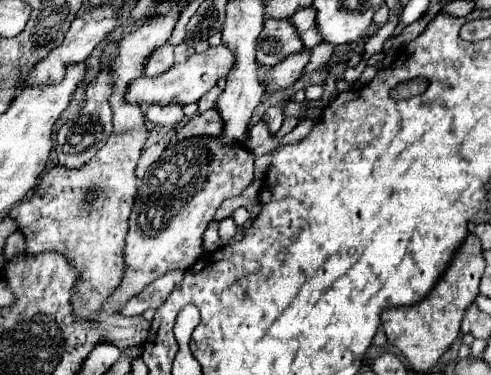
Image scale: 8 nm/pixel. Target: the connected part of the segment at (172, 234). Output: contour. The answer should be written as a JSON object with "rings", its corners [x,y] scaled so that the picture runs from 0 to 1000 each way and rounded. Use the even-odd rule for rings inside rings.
{"rings":[[[387,365],[375,376],[346,381],[326,413],[326,424],[301,445],[281,499],[273,557],[265,573],[265,616],[257,632],[257,723],[244,765],[220,797],[224,819],[232,829],[244,824],[265,792],[285,781],[297,760],[305,760],[314,744],[330,739],[342,723],[391,712],[411,675],[411,621],[420,600],[432,589],[448,541],[456,531],[489,520],[493,504],[513,477],[517,477],[517,419],[509,403],[501,403],[497,387],[456,387],[444,365]],[[314,579],[330,579],[326,611],[310,600]]]}

